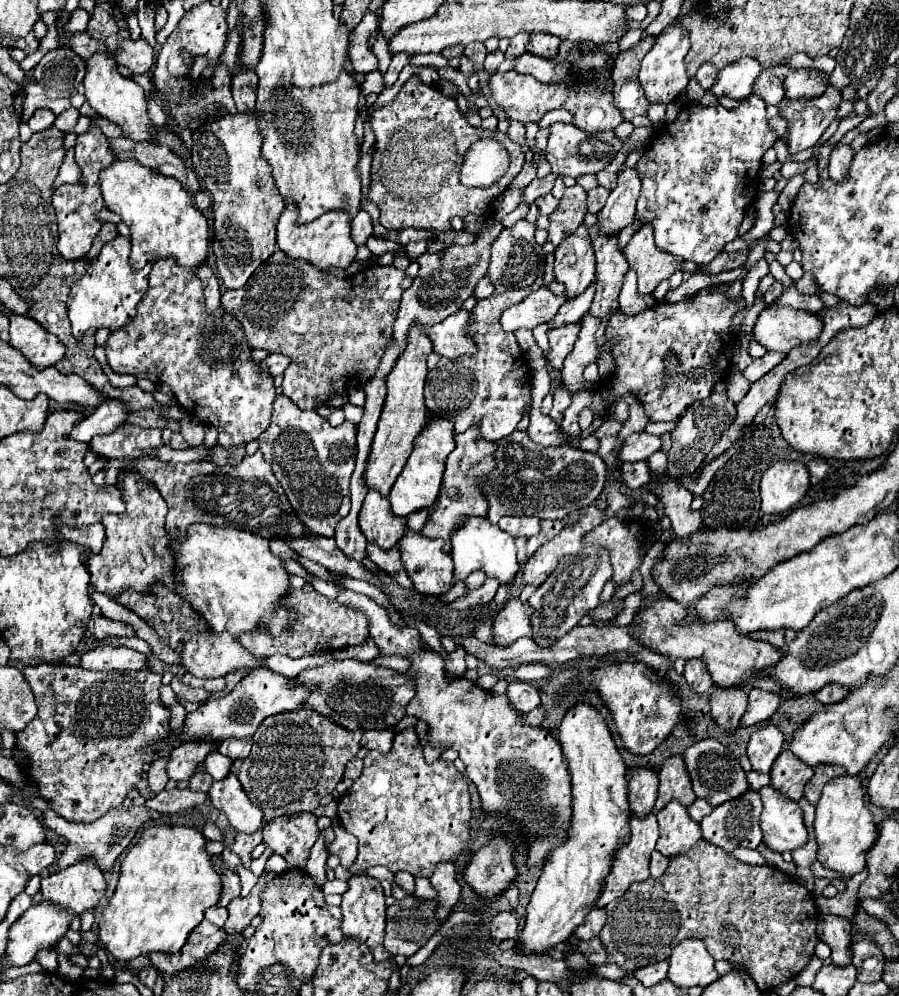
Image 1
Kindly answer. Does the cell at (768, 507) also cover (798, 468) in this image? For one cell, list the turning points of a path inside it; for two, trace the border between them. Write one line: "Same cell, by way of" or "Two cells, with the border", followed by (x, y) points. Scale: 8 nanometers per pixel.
Same cell, by way of (782, 491), (794, 466)

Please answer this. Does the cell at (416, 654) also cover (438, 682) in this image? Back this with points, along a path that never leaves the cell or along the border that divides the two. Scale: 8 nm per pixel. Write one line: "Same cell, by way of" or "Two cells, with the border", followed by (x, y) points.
Same cell, by way of (428, 669)

